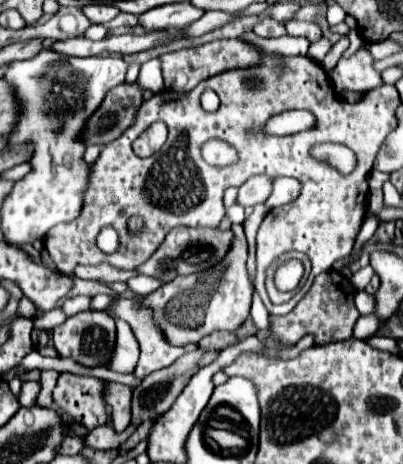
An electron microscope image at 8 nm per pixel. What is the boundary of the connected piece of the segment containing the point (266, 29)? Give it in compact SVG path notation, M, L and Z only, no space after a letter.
M264 18L264 20L260 20L260 22L254 26L252 32L258 34L258 36L264 36L264 38L274 38L274 36L284 36L284 34L286 34L284 24L278 22L278 20L274 20L274 18Z

